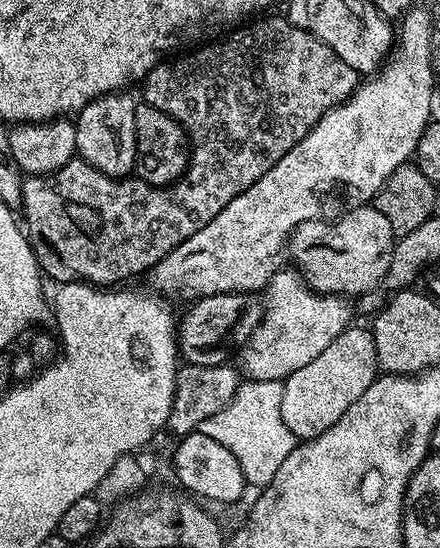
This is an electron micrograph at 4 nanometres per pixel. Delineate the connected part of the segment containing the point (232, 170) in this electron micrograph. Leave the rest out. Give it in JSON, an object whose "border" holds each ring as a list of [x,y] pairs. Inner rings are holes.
{"border":[[[269,16],[255,19],[245,26],[239,26],[225,38],[218,38],[205,46],[195,47],[190,50],[195,50],[195,52],[190,52],[187,56],[175,55],[173,58],[163,59],[147,74],[144,81],[146,89],[143,90],[141,99],[145,103],[151,104],[156,110],[160,110],[178,121],[186,129],[192,145],[190,165],[186,167],[186,173],[174,184],[157,188],[137,178],[105,176],[103,172],[96,170],[88,161],[81,158],[69,160],[64,167],[51,172],[49,176],[27,175],[23,179],[20,212],[21,215],[26,215],[24,231],[34,251],[34,257],[38,260],[38,267],[41,268],[43,277],[50,279],[51,276],[52,279],[58,280],[59,285],[85,282],[95,286],[116,286],[127,281],[124,279],[128,276],[138,276],[141,272],[149,273],[156,266],[156,262],[160,262],[160,258],[164,258],[172,250],[176,250],[176,246],[180,246],[180,242],[192,238],[192,234],[196,234],[196,230],[204,230],[204,226],[208,226],[208,222],[212,222],[212,218],[216,218],[216,214],[220,214],[220,210],[224,210],[224,206],[228,206],[228,202],[232,202],[232,198],[244,194],[244,190],[248,190],[248,186],[260,182],[260,178],[264,178],[264,174],[268,174],[268,170],[272,170],[272,166],[276,166],[276,162],[280,162],[280,158],[284,158],[284,154],[288,154],[288,150],[292,150],[292,146],[296,146],[296,142],[300,142],[300,138],[304,138],[314,129],[316,122],[320,122],[324,113],[332,110],[337,104],[345,104],[346,99],[360,83],[359,72],[352,70],[352,66],[348,66],[348,62],[344,62],[344,58],[336,55],[328,45],[312,35],[307,28],[296,26],[288,18],[282,17],[281,20],[278,16]]]}

